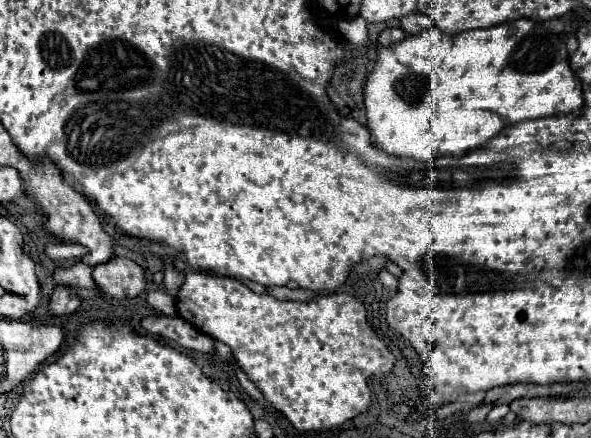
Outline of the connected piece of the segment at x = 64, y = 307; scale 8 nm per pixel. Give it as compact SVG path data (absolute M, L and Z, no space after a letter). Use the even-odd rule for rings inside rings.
M56 287L56 293L50 297L50 305L48 305L48 311L56 317L62 317L62 315L70 315L72 311L76 311L80 305L80 299L76 295L74 289L70 287Z

